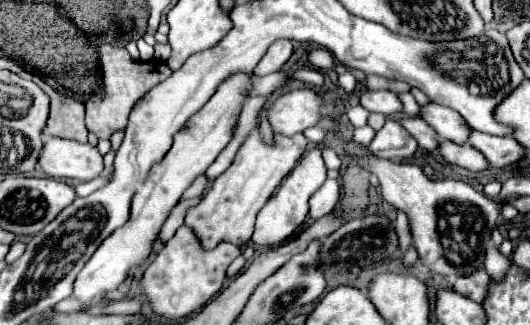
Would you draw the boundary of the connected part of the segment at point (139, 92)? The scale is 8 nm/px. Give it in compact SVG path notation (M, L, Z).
M102 45L100 47L100 63L104 71L104 83L100 95L90 95L86 101L86 129L94 133L98 139L110 139L114 131L120 131L128 123L128 115L136 101L144 97L152 87L156 87L160 81L168 79L172 75L172 69L160 59L156 59L156 67L144 61L134 61L124 47L114 45Z

